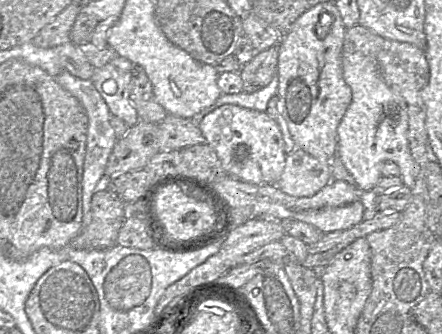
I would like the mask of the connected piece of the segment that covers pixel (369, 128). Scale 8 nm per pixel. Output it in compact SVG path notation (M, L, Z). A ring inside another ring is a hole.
M342 52L342 75L351 89L352 99L337 128L336 156L360 191L372 190L382 176L382 163L387 160L399 166L403 185L412 189L421 170L409 149L405 99L387 85L375 59L360 52L349 54Z

